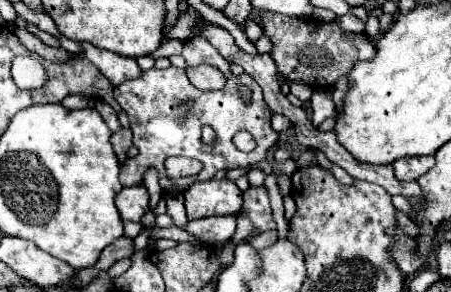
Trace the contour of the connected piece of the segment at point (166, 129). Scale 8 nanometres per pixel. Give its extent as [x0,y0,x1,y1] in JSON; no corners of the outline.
[115,35,279,193]

